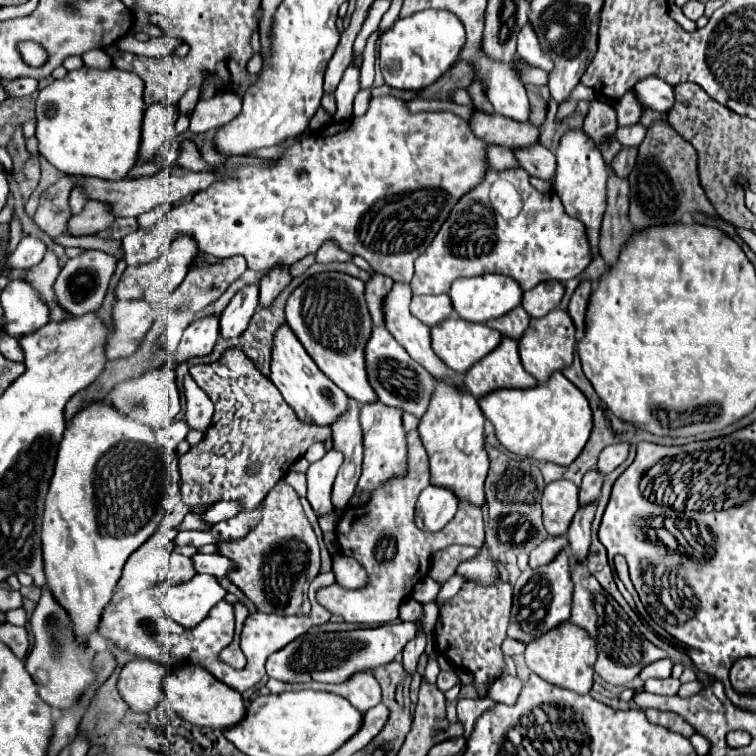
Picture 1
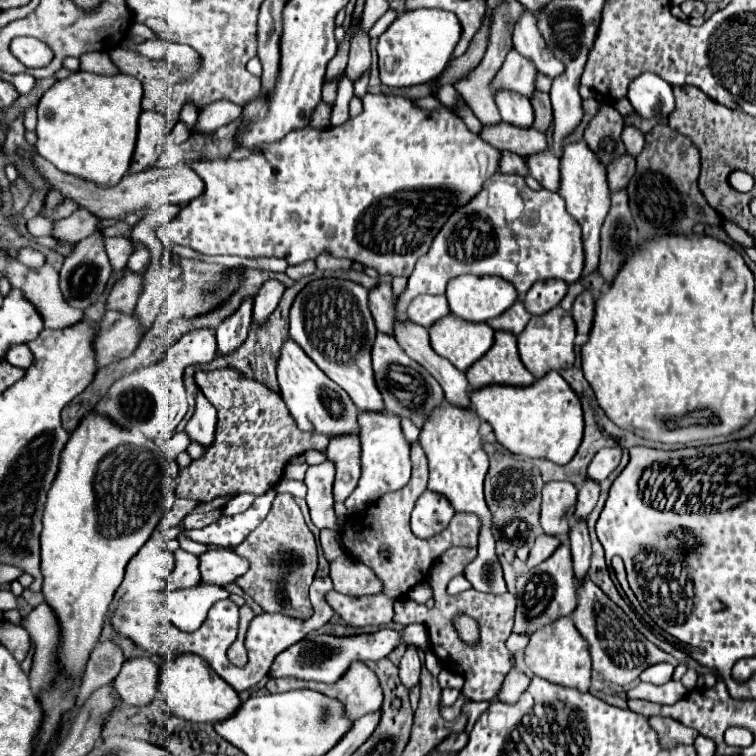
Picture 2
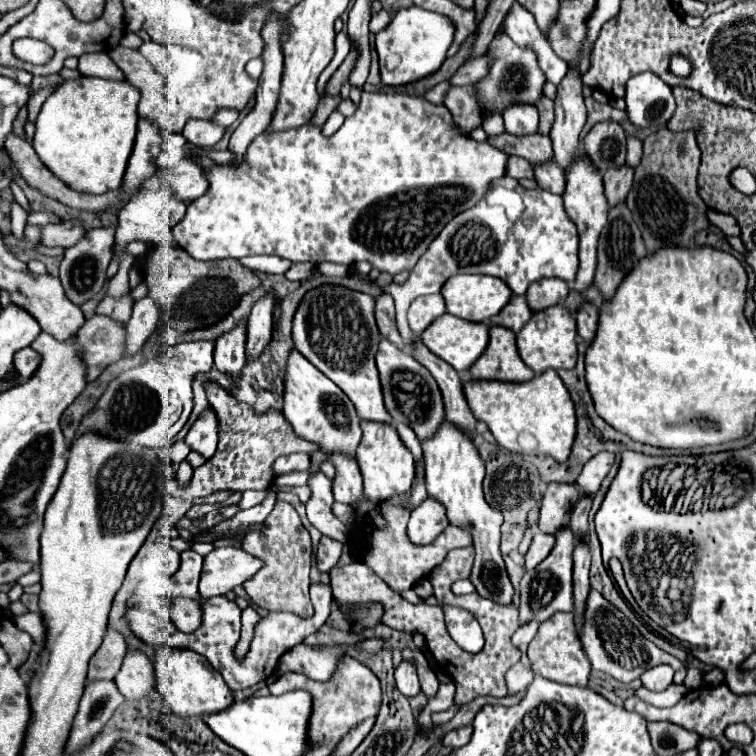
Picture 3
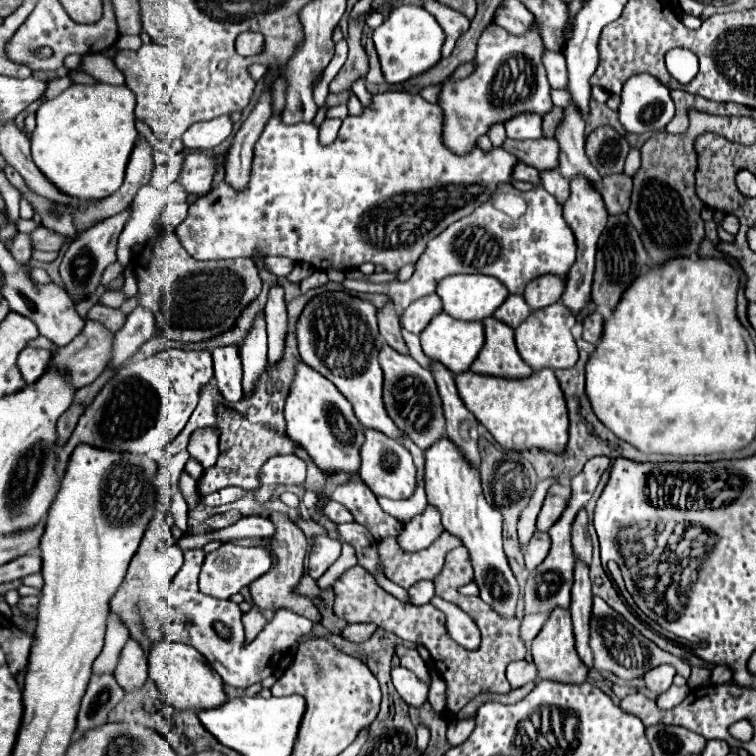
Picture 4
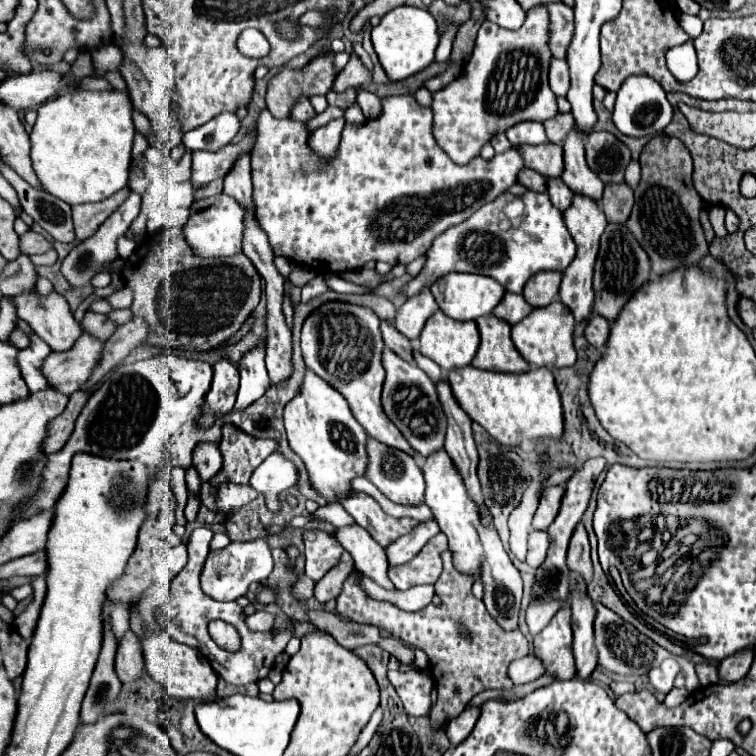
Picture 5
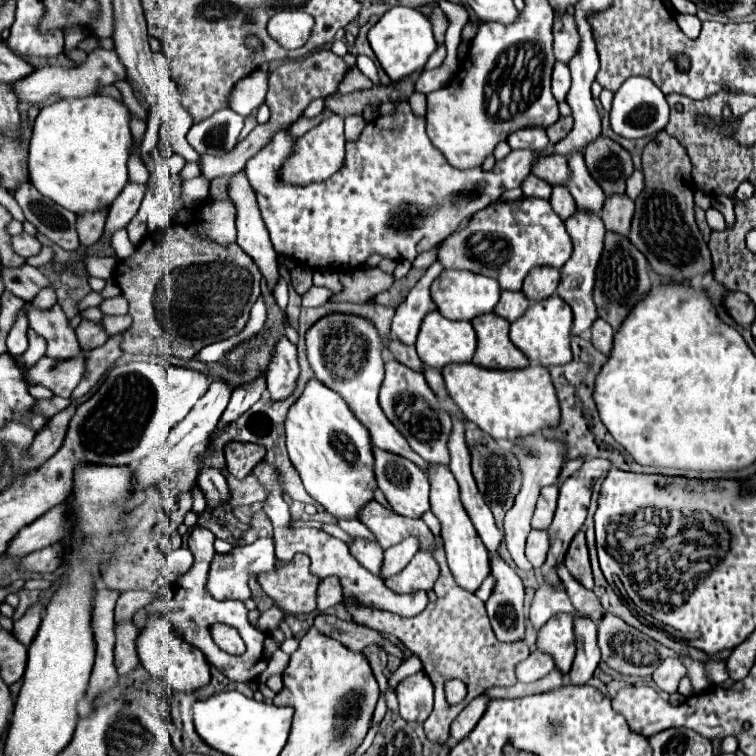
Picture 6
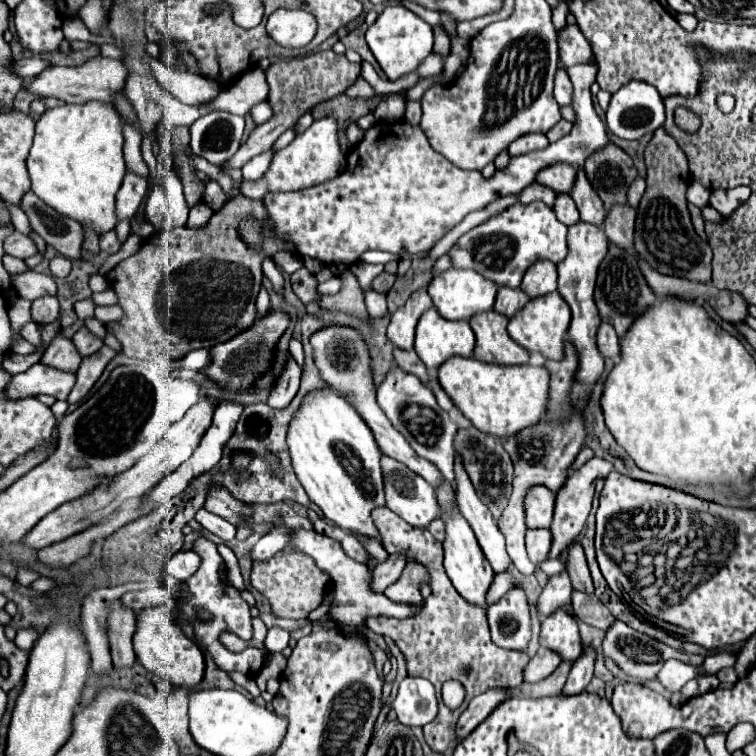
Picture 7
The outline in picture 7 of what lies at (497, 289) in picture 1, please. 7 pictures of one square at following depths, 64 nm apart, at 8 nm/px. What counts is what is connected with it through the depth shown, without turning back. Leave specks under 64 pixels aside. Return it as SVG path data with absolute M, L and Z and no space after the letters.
M450 268L450 270L432 278L432 282L428 286L428 294L430 294L438 314L442 318L446 318L446 320L470 320L478 312L492 310L494 300L496 300L496 288L498 286L492 284L492 280L480 276L478 272Z

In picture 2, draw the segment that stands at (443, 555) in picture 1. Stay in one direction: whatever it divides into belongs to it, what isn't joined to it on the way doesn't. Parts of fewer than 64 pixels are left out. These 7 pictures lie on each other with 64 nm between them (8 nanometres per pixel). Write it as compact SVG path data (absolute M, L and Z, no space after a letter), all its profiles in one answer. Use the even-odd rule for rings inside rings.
M450 548L448 550L448 564L434 564L430 570L430 586L434 590L434 608L426 608L426 605L416 604L410 598L400 598L396 600L394 606L394 622L400 626L408 624L424 624L428 630L430 646L432 652L438 656L442 668L458 674L464 678L462 686L462 696L468 700L492 700L500 692L500 684L504 682L504 676L512 668L512 652L506 648L506 640L512 634L512 624L514 624L514 612L516 612L516 598L508 592L504 595L482 593L471 588L456 596L450 596L446 592L448 582L454 576L464 574L464 568L474 560L476 548ZM456 614L468 614L480 624L480 644L470 648L460 642L458 634L452 630L452 618Z

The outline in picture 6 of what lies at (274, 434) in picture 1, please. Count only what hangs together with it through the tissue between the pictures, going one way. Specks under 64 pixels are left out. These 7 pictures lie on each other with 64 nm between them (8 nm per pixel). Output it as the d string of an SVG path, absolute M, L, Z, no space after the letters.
M232 442L226 446L226 466L236 478L244 478L262 460L264 448L258 444Z

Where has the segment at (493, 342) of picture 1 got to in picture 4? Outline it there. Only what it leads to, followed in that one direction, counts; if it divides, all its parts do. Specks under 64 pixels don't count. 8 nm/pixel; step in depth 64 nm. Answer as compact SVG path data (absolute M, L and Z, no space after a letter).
M440 312L424 328L424 332L420 334L420 342L422 342L422 350L428 358L432 358L440 364L446 364L446 368L452 374L460 374L460 372L470 370L470 364L476 360L480 348L484 346L484 326L480 322L462 322L462 320L456 320L448 314Z

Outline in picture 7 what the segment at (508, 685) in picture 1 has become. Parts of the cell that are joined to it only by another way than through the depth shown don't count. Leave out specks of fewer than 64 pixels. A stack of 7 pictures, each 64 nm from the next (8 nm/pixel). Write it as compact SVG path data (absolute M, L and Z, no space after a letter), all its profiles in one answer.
M540 648L524 670L524 682L540 682L560 666L560 656L548 648Z

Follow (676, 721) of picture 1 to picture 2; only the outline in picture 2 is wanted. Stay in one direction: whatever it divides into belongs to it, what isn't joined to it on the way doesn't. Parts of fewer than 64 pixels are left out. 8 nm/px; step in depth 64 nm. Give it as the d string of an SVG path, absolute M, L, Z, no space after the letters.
M654 716L650 718L650 728L658 732L658 740L662 748L676 748L676 744L694 744L694 738L698 736L698 732L682 726L672 718Z

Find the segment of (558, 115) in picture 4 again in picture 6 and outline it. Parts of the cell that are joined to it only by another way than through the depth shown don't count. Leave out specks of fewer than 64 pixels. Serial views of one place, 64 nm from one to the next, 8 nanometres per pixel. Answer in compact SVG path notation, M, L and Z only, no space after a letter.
M566 116L566 118L560 118L556 124L552 124L552 126L546 130L550 142L556 144L558 140L562 140L562 138L572 130L572 122L574 122L572 116Z

